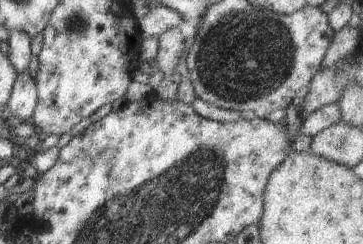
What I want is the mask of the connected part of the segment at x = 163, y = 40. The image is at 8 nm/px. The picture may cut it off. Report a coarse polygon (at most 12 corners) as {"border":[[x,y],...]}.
{"border":[[178,27],[159,38],[159,70],[177,76],[184,55],[185,37]]}

